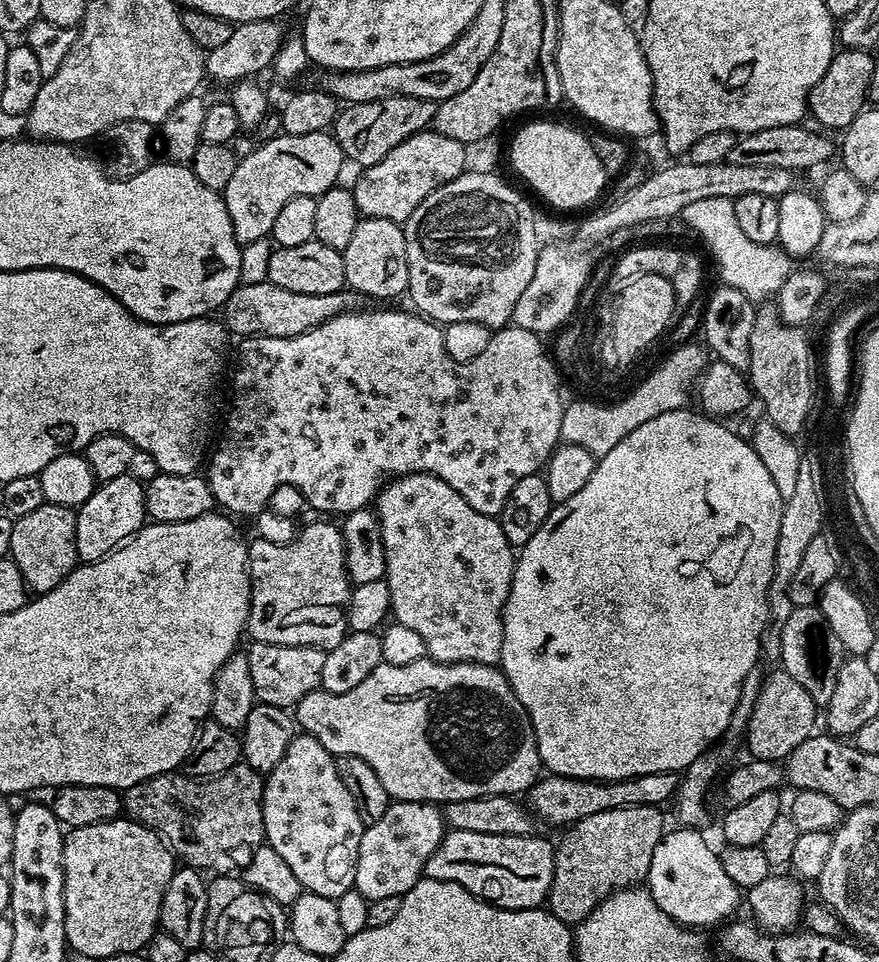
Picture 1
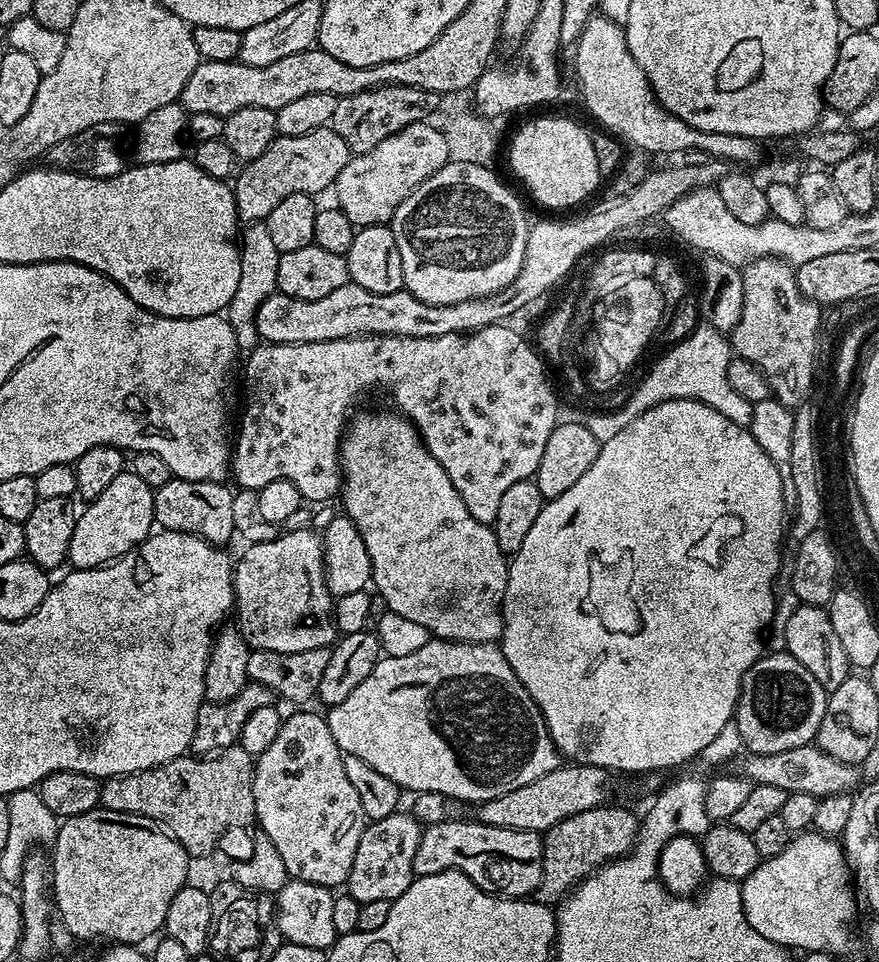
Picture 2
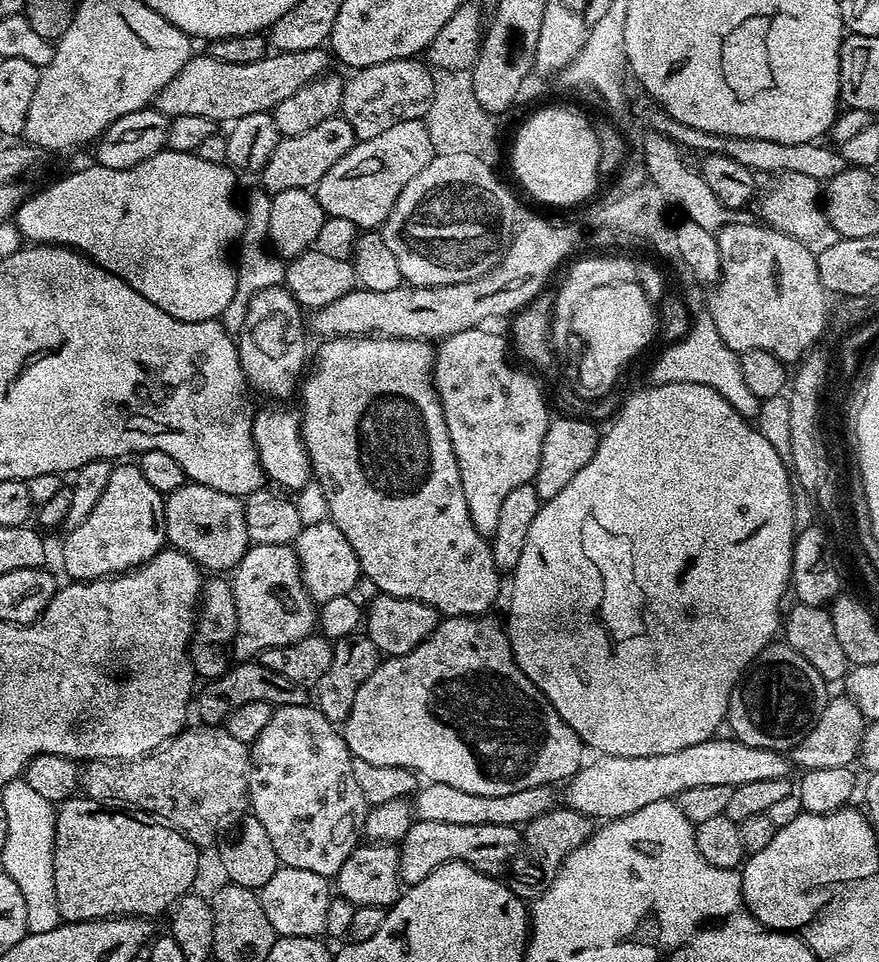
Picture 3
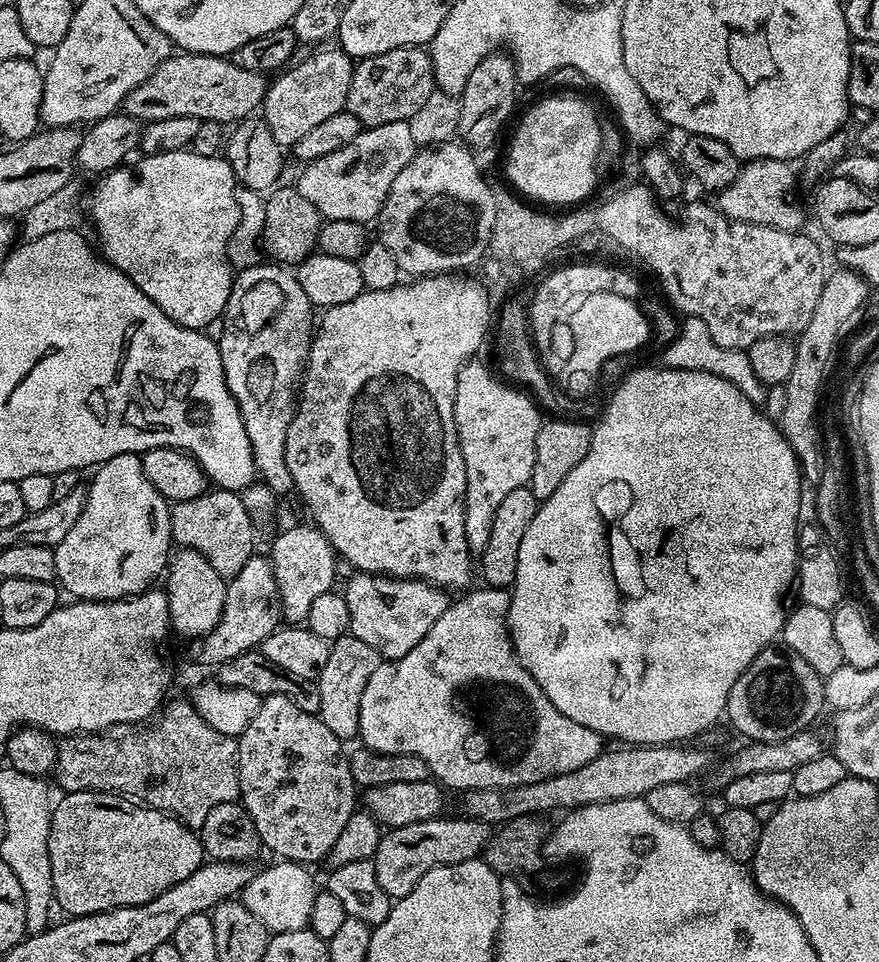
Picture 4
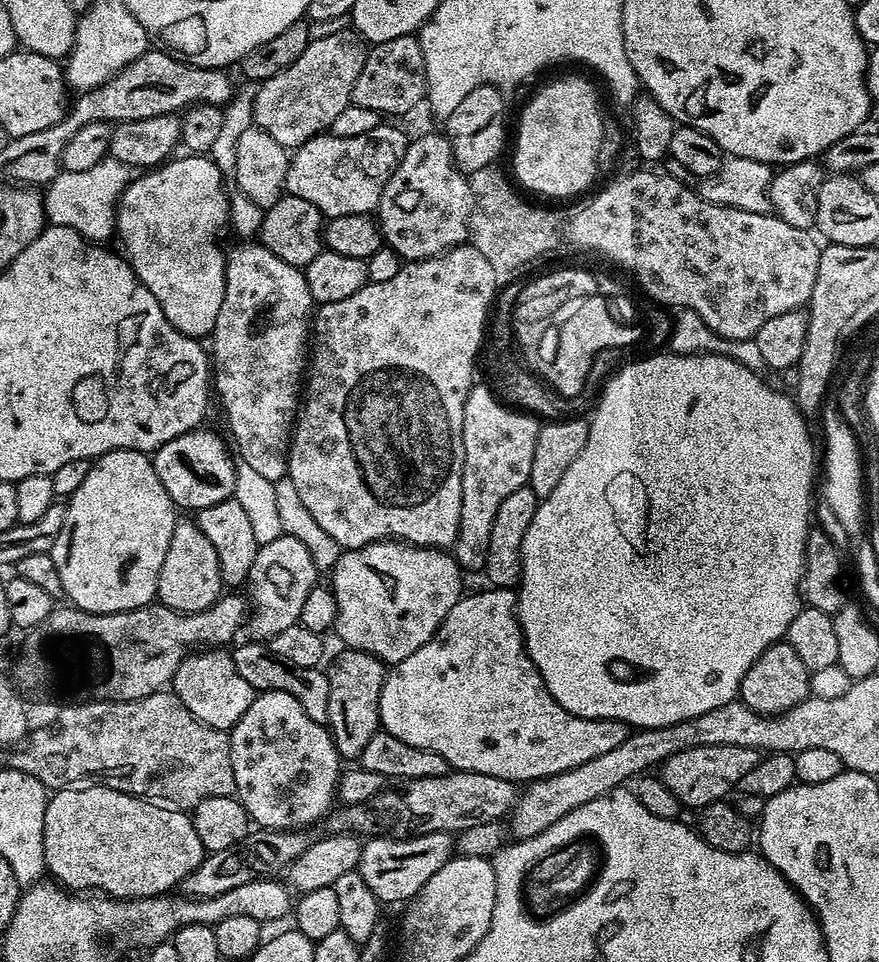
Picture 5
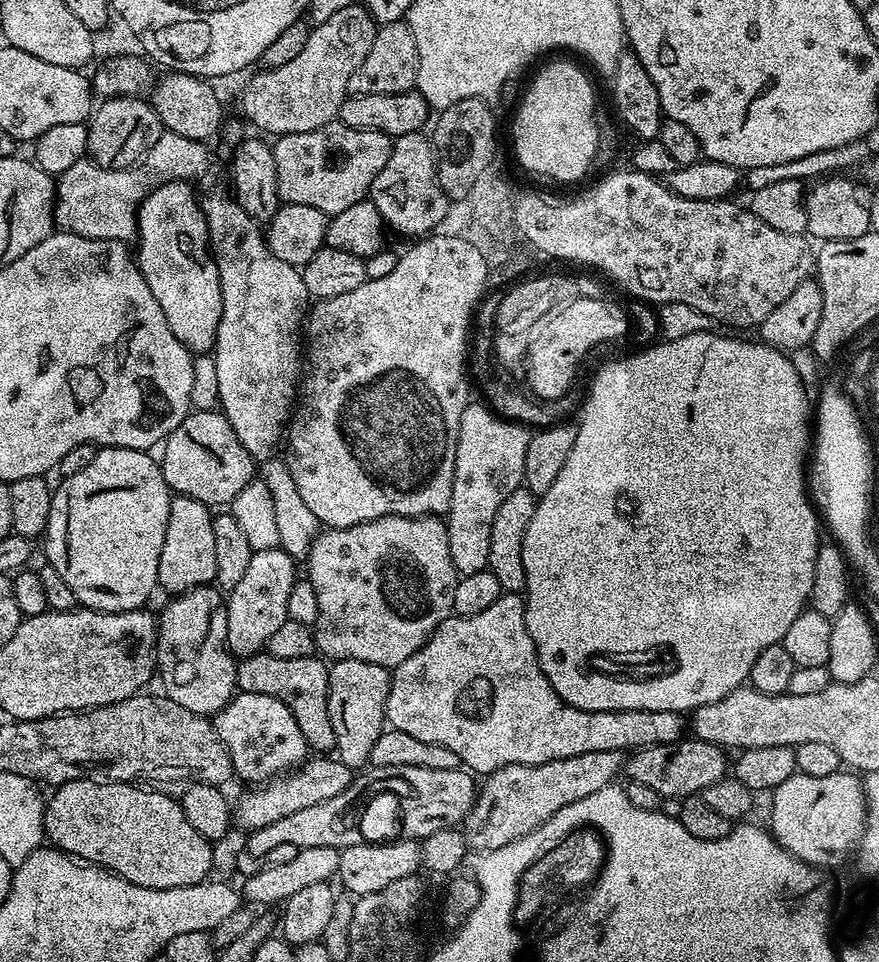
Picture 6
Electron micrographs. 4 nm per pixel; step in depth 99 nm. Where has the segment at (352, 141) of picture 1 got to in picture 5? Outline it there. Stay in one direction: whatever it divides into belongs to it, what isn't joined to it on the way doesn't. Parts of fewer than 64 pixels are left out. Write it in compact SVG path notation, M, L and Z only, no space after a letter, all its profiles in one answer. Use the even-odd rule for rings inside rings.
M415 35L390 38L390 42L374 44L367 49L362 70L354 82L352 103L366 106L366 110L374 110L384 118L400 118L406 110L425 103L427 91L419 39Z

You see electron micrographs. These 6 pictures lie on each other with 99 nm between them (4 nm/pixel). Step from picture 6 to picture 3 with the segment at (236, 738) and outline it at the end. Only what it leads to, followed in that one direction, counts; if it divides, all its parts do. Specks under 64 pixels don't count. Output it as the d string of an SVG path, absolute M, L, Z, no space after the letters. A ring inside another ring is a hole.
M311 703L281 704L273 707L270 722L266 722L266 727L262 730L262 734L258 734L258 738L250 745L248 754L248 803L251 815L256 816L258 822L262 822L263 828L266 829L266 834L270 834L270 843L274 845L274 854L283 867L311 870L314 874L335 878L338 870L342 870L342 862L346 862L346 858L350 858L350 854L357 848L358 841L362 836L361 828L364 816L368 812L370 805L362 798L362 789L358 787L358 782L354 778L352 758L353 754L346 746L343 731L327 720L320 713L319 708Z

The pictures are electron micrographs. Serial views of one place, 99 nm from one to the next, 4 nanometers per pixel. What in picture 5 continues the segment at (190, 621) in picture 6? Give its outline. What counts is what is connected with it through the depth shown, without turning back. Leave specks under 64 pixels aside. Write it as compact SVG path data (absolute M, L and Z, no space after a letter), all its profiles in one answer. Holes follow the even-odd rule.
M210 648L189 655L180 663L180 669L174 674L170 688L182 706L186 706L186 710L198 718L198 722L219 732L228 732L238 722L238 718L250 710L250 702L254 702L258 694L250 682L238 674L231 651L224 648Z

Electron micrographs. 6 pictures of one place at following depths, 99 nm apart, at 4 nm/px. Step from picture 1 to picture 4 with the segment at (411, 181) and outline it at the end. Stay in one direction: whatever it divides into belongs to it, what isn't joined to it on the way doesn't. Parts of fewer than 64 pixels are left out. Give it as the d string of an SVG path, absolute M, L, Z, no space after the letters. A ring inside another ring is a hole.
M407 120L402 122L386 122L386 126L364 128L342 150L334 150L334 154L326 154L317 160L307 161L300 172L300 181L295 181L294 187L319 210L324 220L349 220L367 225L368 220L375 221L379 217L382 206L386 202L386 194L390 194L390 186L394 186L394 178L402 174L402 166L410 162L418 151L418 145L410 134Z

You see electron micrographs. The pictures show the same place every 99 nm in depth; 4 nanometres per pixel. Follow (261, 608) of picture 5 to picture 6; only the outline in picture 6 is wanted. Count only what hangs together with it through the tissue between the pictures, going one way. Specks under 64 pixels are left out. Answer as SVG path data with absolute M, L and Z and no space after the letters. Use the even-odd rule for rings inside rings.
M281 547L253 552L245 576L238 581L238 586L234 586L234 590L227 593L226 596L228 605L226 610L226 642L233 656L243 658L252 656L256 652L265 651L268 647L270 634L275 634L282 626L282 622L289 620L286 602L290 602L290 594L298 579L296 566L298 566L297 561L290 554L284 552Z

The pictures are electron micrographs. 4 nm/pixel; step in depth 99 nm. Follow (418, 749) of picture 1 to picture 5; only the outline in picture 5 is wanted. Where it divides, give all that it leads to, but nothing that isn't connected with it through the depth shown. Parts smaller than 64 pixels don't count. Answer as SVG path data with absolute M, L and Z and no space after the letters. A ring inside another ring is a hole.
M485 587L485 592L476 592L473 596L461 595L459 602L446 614L446 618L440 624L440 629L410 658L402 658L402 662L391 665L387 669L380 695L380 727L385 732L394 734L394 738L402 738L406 746L418 746L422 750L434 750L446 758L449 769L457 772L473 772L474 774L490 774L494 778L506 778L513 782L531 782L541 780L554 774L562 774L566 770L574 770L582 766L582 762L590 762L590 758L598 758L601 754L607 754L617 746L622 746L622 742L630 735L628 725L617 720L591 720L570 714L546 690L546 682L542 682L542 674L534 666L530 654L524 645L524 635L520 629L520 618L516 615L517 593L510 588Z

